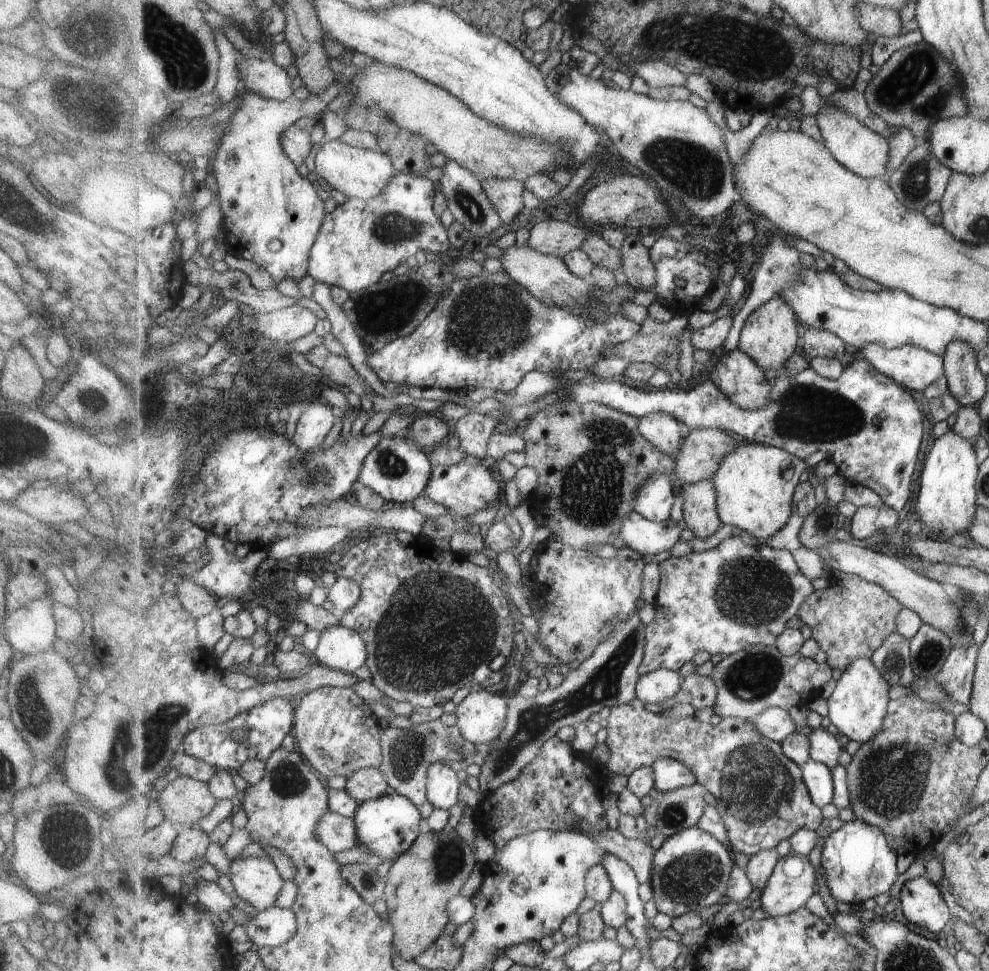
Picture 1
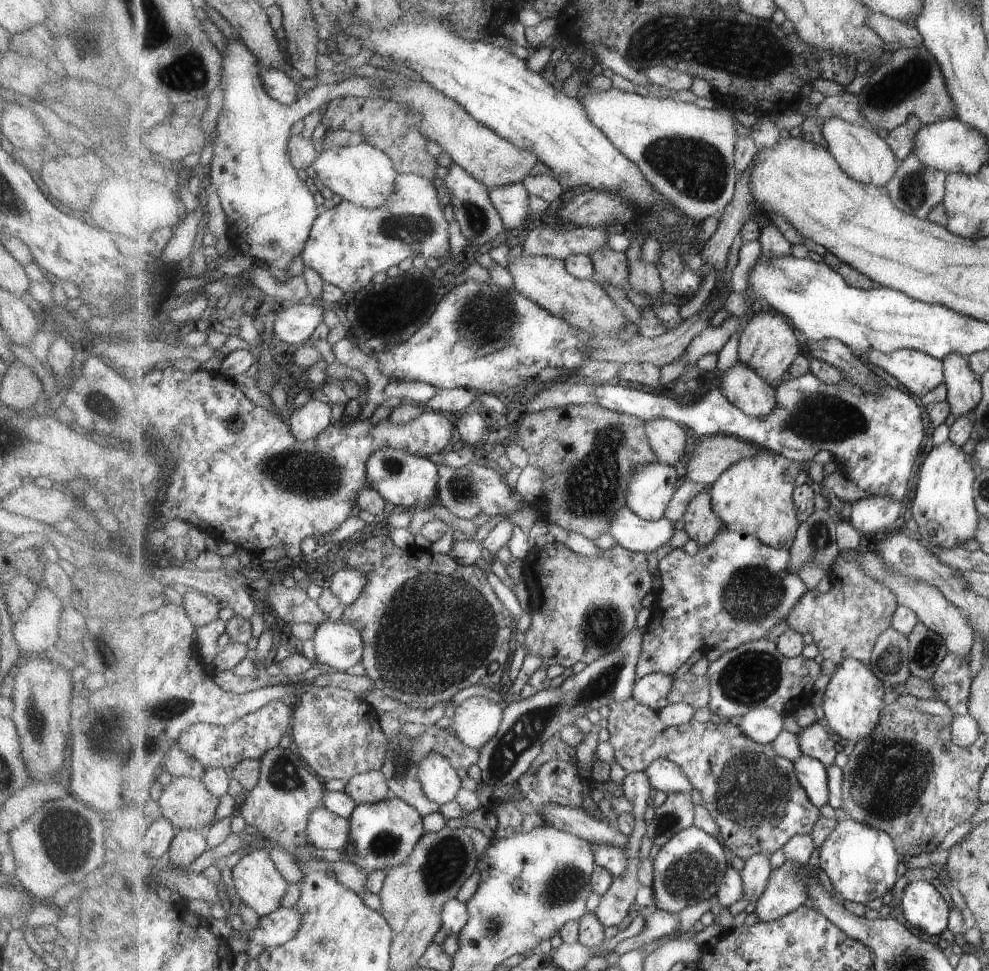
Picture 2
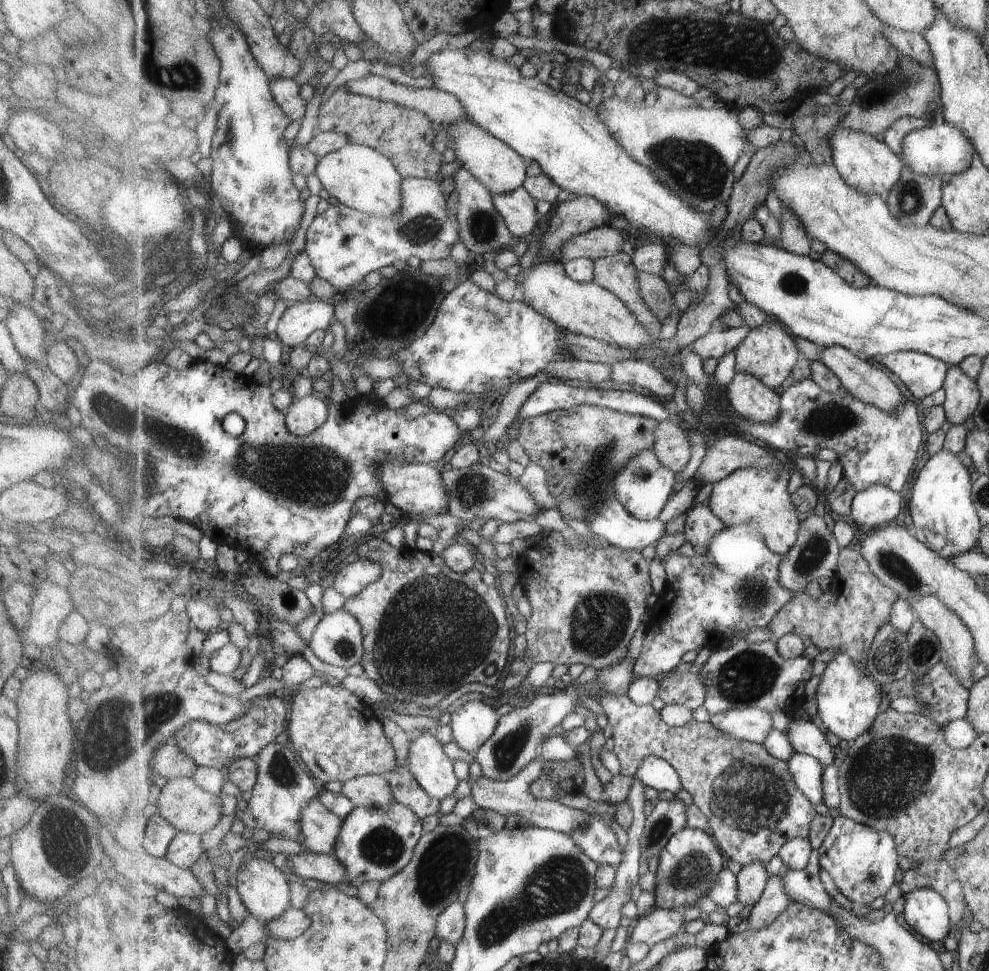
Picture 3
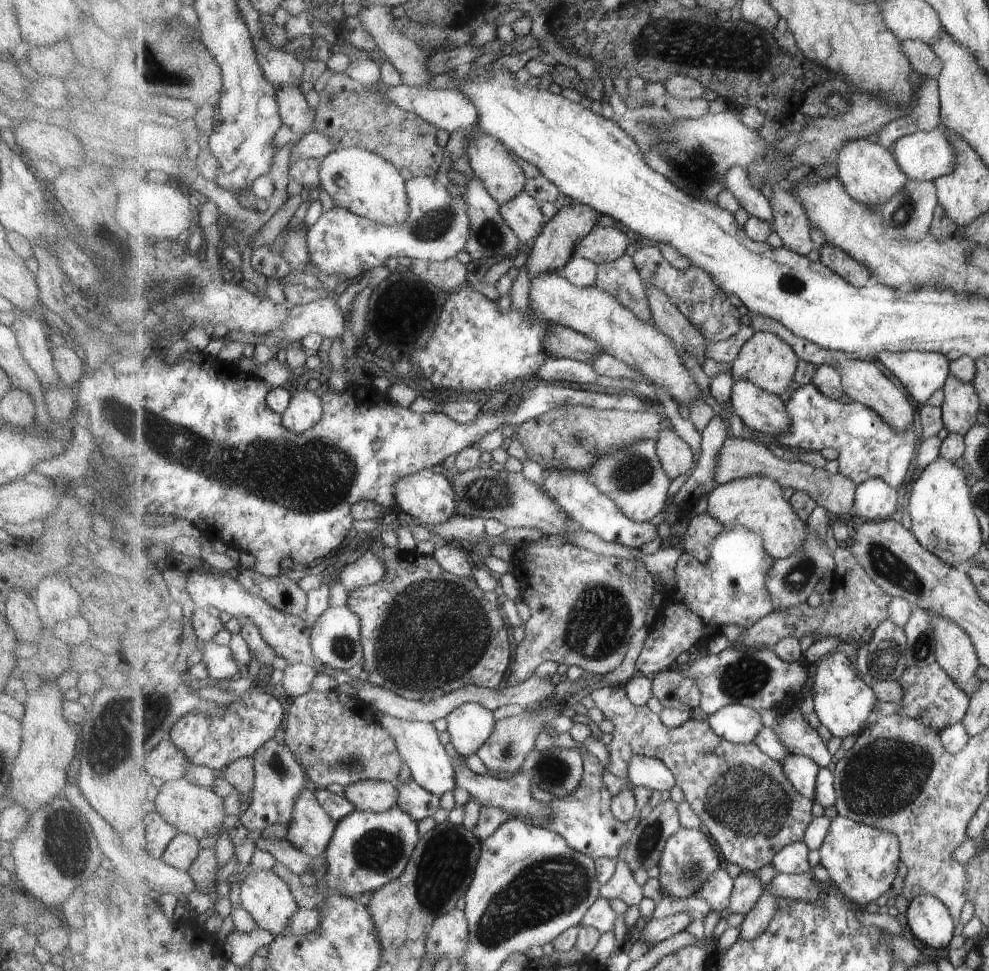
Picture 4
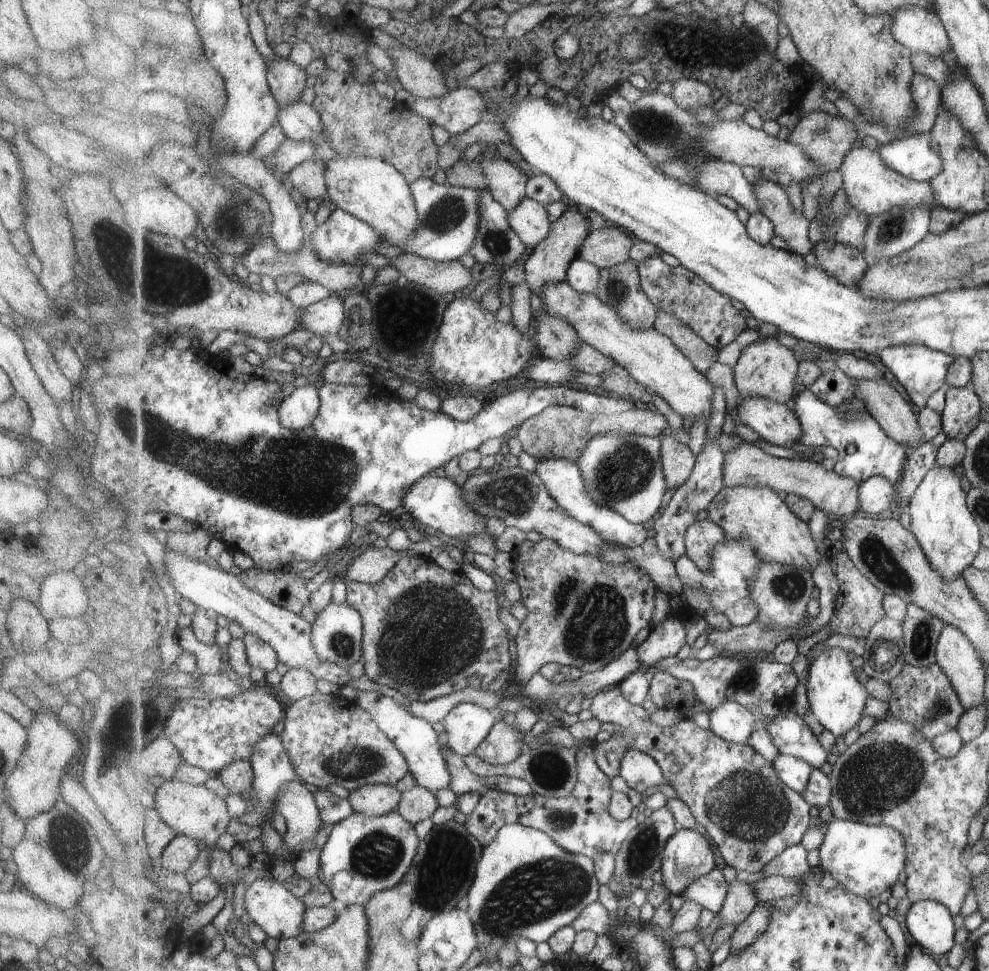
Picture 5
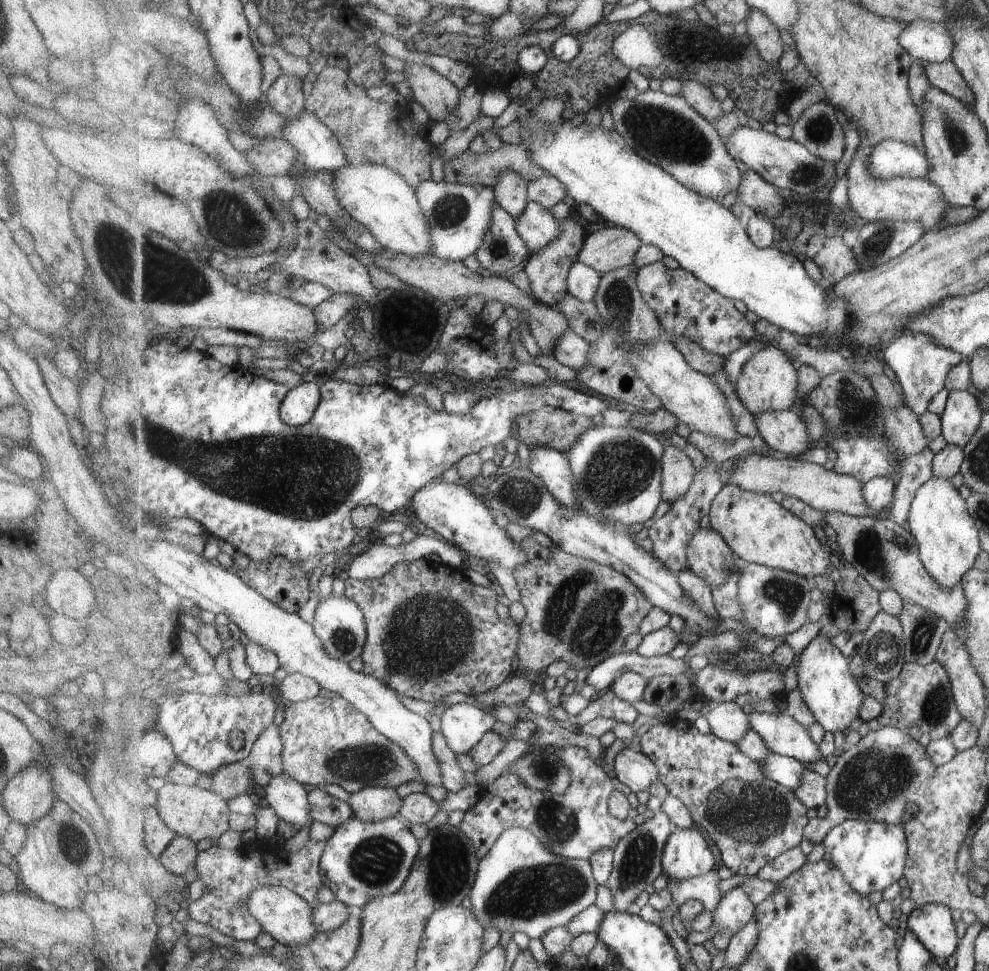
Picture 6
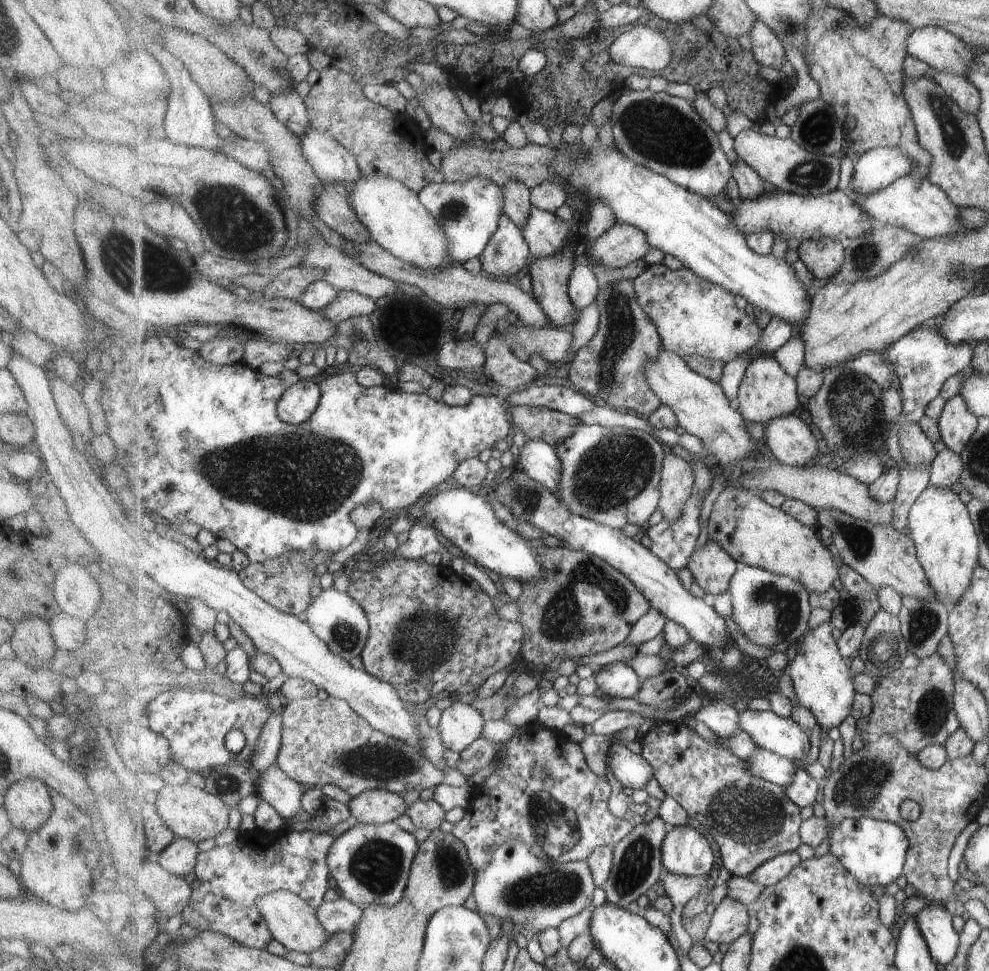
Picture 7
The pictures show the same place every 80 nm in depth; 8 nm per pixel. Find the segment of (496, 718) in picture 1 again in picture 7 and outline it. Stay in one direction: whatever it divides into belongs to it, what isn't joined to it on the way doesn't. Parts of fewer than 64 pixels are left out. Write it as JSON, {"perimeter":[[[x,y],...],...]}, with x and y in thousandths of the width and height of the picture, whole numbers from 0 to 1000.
{"perimeter":[[[458,724],[447,733],[443,751],[448,766],[465,775],[486,760],[491,748],[488,735],[476,725]]]}

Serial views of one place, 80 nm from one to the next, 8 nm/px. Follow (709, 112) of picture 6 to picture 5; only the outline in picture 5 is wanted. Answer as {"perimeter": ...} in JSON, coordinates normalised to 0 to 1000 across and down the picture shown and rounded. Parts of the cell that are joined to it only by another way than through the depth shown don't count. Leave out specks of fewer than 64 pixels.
{"perimeter":[[[690,80],[680,84],[678,98],[691,110],[697,113],[709,109],[723,109],[721,92],[713,84],[705,81]]]}

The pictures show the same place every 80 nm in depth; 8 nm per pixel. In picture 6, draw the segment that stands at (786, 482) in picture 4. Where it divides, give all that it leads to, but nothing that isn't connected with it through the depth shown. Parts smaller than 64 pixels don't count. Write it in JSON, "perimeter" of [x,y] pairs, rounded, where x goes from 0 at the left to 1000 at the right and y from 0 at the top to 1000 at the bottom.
{"perimeter":[[[767,468],[757,469],[750,474],[744,474],[740,481],[741,488],[737,498],[747,499],[750,504],[771,508],[772,510],[790,507],[794,512],[804,512],[818,519],[827,526],[839,528],[846,526],[863,532],[898,533],[897,524],[886,526],[880,522],[874,511],[874,496],[868,491],[848,488],[843,482],[836,484],[832,479],[808,473],[782,474]]]}

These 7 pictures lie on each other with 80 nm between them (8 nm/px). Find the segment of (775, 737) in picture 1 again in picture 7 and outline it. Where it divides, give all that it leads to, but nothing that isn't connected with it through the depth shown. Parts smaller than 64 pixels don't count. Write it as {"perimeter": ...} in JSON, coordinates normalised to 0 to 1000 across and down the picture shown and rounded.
{"perimeter":[[[721,721],[714,728],[708,729],[701,739],[714,746],[729,761],[736,761],[748,750],[748,733],[745,733],[738,722]]]}

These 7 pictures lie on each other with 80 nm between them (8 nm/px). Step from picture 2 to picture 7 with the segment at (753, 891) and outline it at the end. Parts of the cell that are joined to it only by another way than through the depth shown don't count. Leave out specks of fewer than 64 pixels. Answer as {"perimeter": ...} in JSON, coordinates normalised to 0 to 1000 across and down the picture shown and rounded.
{"perimeter":[[[737,923],[725,932],[720,949],[711,969],[727,972],[741,972],[750,965],[758,954],[758,939],[755,934]]]}

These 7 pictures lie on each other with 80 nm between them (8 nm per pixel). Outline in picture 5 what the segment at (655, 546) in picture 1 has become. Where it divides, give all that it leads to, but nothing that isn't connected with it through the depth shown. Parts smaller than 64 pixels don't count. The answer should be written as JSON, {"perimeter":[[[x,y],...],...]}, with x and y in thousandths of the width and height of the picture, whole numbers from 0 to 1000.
{"perimeter":[[[554,470],[544,474],[541,486],[548,490],[549,496],[556,505],[557,511],[572,524],[577,531],[589,537],[593,541],[598,541],[604,545],[614,556],[622,557],[627,561],[646,563],[654,556],[654,546],[649,541],[635,537],[628,528],[622,527],[616,522],[605,520],[596,509],[592,493],[588,491],[587,483],[582,476]]]}

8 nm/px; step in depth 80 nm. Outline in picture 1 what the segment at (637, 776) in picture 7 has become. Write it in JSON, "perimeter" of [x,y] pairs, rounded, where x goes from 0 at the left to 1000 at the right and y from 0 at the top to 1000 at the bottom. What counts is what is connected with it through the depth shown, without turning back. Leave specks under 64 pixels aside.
{"perimeter":[[[671,781],[664,782],[659,789],[662,813],[671,818],[689,811],[698,811],[706,805],[701,794],[692,785]]]}

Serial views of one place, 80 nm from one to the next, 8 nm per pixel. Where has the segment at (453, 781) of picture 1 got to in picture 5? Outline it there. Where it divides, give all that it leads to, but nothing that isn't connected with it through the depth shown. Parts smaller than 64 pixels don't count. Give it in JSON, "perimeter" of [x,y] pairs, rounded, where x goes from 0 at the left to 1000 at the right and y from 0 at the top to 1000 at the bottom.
{"perimeter":[[[363,710],[361,712],[362,715],[357,719],[357,722],[371,733],[374,733],[382,749],[398,763],[407,779],[411,779],[411,782],[415,785],[415,796],[422,803],[424,809],[436,813],[439,817],[442,814],[454,812],[456,803],[455,791],[452,787],[450,774],[444,768],[444,755],[436,748],[436,744],[422,737],[397,719],[385,715],[383,712],[381,713],[381,711]]]}

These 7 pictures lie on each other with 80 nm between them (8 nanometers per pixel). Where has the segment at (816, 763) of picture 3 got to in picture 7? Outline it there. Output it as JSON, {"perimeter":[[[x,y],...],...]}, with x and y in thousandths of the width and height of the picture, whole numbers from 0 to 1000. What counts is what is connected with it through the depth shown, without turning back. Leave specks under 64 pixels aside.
{"perimeter":[[[765,769],[761,779],[755,784],[756,793],[761,799],[794,812],[801,806],[808,785],[800,785],[796,780],[788,779],[776,771]]]}

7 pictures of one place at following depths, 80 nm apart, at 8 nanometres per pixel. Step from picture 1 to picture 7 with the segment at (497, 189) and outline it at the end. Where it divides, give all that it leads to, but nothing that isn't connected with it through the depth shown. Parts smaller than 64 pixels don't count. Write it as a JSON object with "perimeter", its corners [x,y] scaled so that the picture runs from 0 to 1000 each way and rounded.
{"perimeter":[[[539,213],[536,226],[527,236],[539,266],[555,266],[571,258],[576,251],[578,233],[557,217]]]}

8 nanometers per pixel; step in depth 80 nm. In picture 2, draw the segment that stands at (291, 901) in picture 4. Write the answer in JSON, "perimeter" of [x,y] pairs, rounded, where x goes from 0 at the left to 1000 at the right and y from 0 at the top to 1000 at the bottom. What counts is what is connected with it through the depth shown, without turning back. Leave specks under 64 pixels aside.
{"perimeter":[[[270,873],[245,883],[235,894],[235,903],[242,926],[260,937],[263,945],[281,937],[292,917]]]}

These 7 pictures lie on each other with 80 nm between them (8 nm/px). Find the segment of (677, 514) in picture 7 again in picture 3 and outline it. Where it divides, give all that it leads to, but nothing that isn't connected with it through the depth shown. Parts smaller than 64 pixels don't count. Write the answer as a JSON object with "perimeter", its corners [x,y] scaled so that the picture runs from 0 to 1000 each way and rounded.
{"perimeter":[[[683,432],[666,434],[662,443],[661,465],[673,482],[687,487],[695,481],[700,472],[699,453],[695,443]]]}

